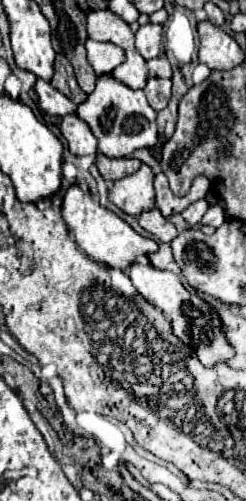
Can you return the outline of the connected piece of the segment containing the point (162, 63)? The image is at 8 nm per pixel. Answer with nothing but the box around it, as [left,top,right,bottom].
[148,55,172,79]

